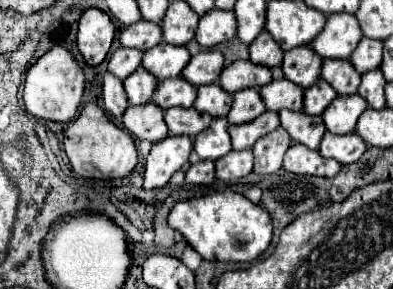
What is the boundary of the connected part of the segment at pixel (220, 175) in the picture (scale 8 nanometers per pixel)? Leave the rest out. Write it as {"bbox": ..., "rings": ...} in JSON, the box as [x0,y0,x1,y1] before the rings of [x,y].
{"bbox":[216,150,252,182],"rings":[[[232,150],[230,154],[216,160],[216,178],[232,182],[252,172],[252,150]]]}

